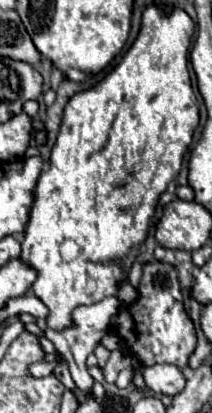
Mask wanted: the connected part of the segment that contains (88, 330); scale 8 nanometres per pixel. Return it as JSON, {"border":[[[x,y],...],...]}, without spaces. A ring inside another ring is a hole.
{"border":[[[107,297],[107,299],[103,299],[103,301],[95,303],[95,305],[77,307],[73,311],[73,325],[67,327],[65,331],[53,331],[53,334],[44,334],[55,345],[55,349],[65,357],[65,361],[69,365],[69,371],[73,375],[75,385],[83,393],[87,393],[87,397],[93,395],[91,391],[93,391],[95,379],[89,375],[85,359],[87,359],[89,353],[93,353],[93,349],[99,345],[99,341],[107,335],[107,331],[109,331],[109,319],[113,315],[117,315],[117,313],[119,313],[119,301],[117,301],[117,297]]]}

